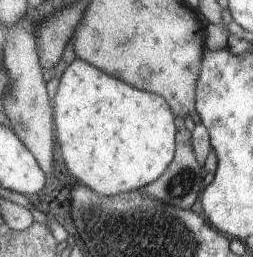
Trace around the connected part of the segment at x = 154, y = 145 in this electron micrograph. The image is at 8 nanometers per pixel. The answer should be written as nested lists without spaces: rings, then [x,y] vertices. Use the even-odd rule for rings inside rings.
[[[76,58],[63,72],[53,98],[53,121],[62,157],[71,175],[100,196],[115,196],[140,190],[156,181],[174,159],[174,115],[164,96],[142,91]]]

